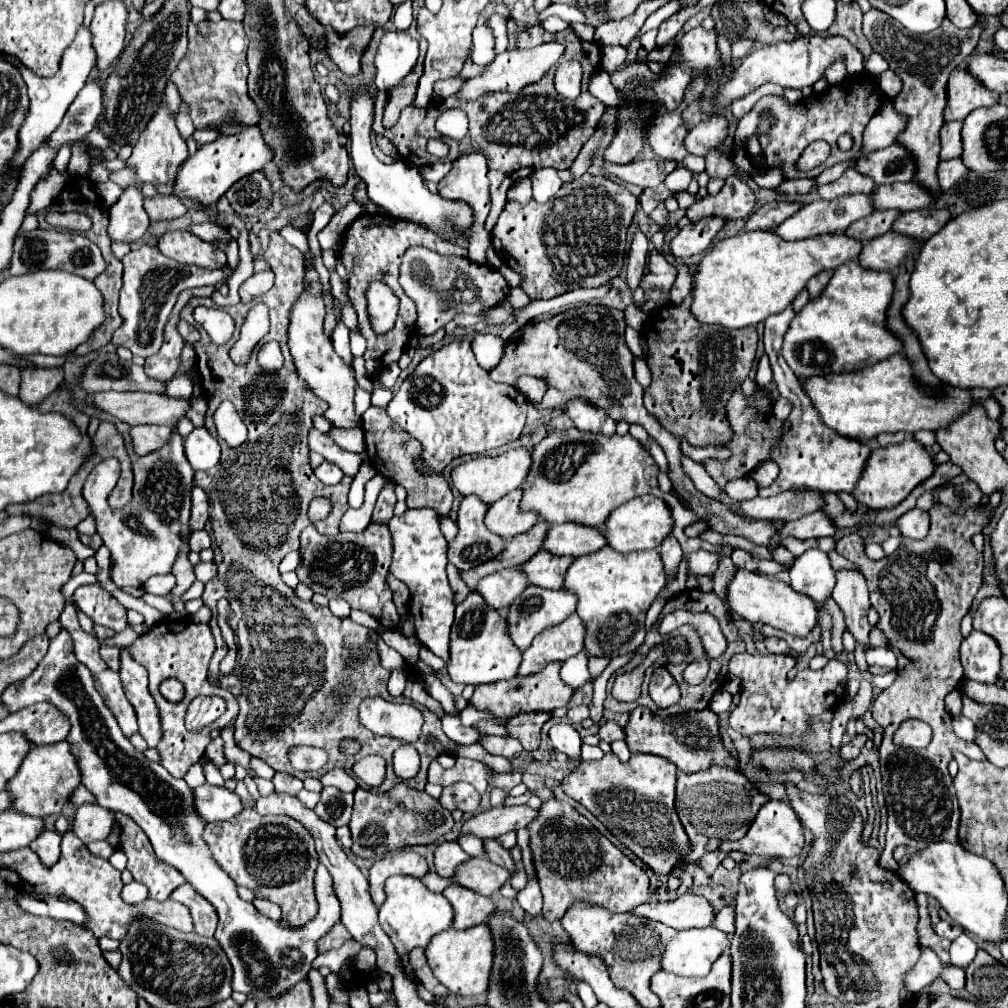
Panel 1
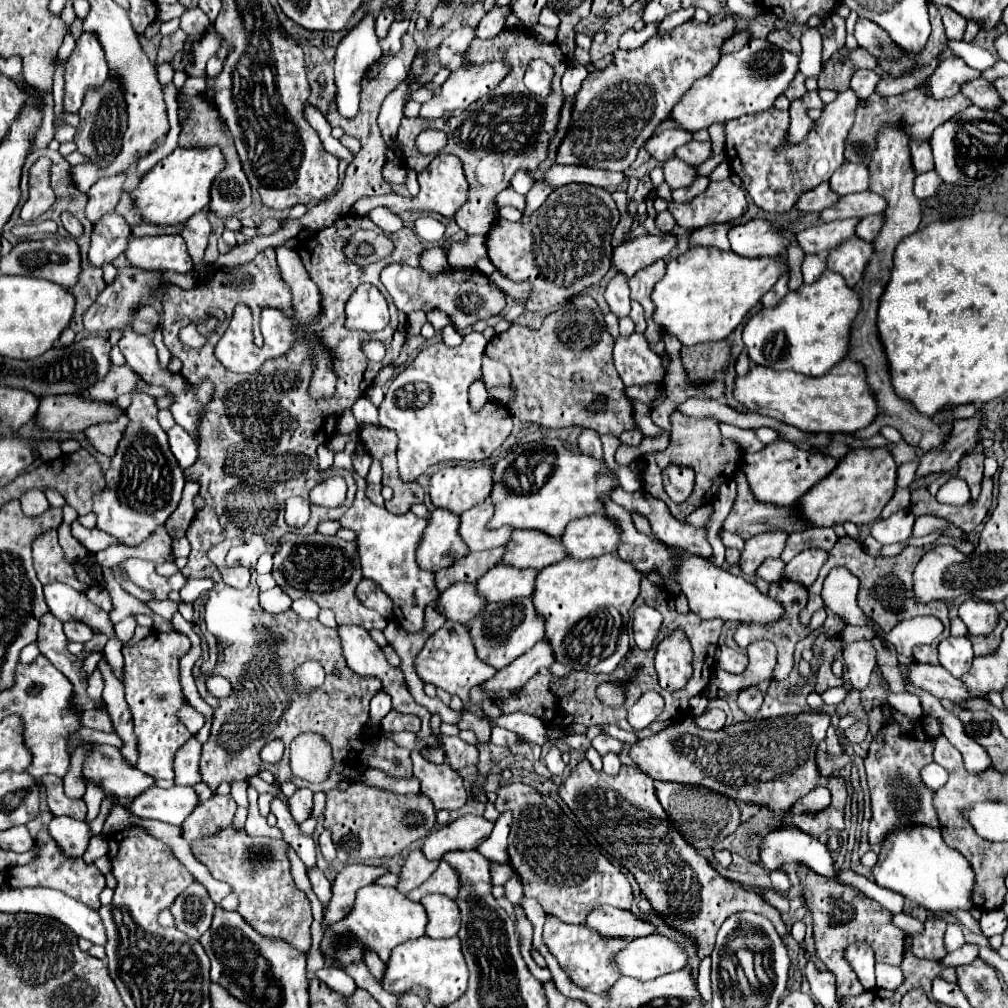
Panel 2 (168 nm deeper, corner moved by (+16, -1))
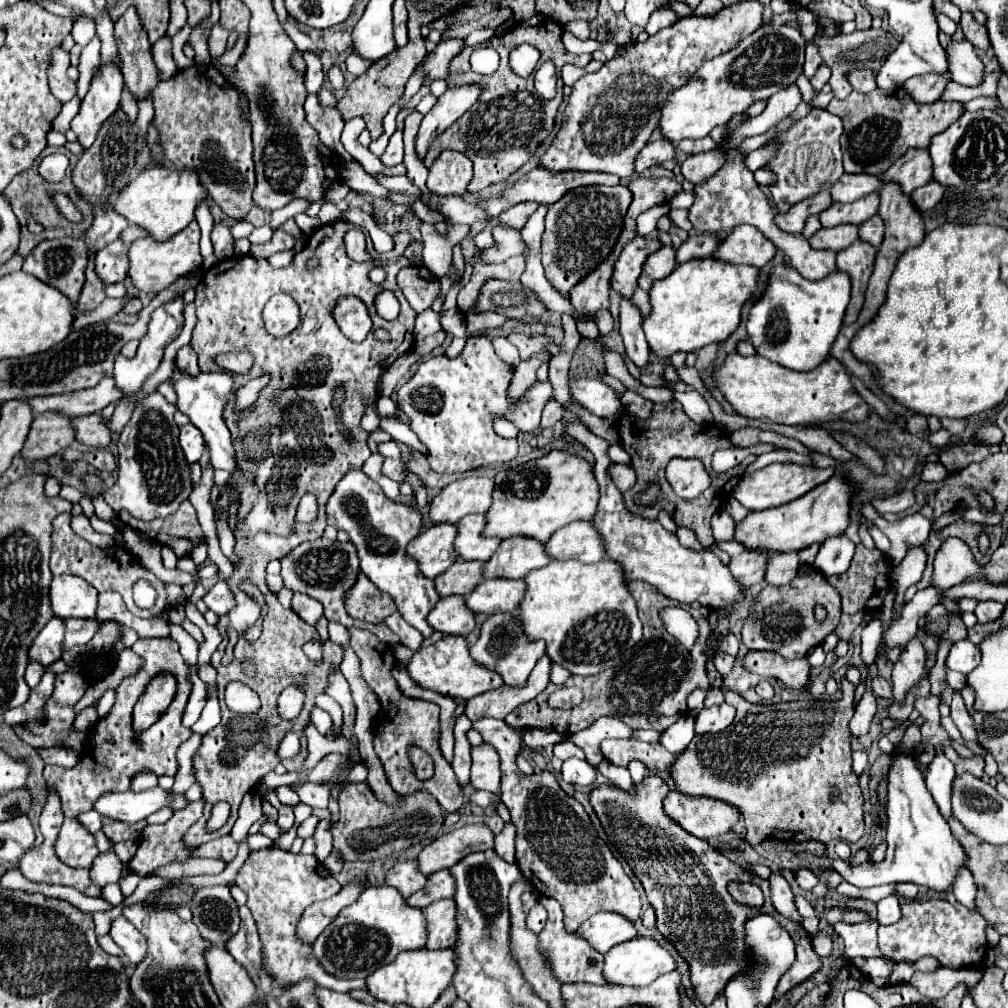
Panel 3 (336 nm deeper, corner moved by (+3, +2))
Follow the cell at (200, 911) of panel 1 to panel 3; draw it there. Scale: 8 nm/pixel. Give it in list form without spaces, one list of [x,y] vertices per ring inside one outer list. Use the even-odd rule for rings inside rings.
[[[225,886],[199,888],[191,900],[191,912],[201,936],[217,946],[227,942],[241,924],[239,906],[233,904],[229,888]]]

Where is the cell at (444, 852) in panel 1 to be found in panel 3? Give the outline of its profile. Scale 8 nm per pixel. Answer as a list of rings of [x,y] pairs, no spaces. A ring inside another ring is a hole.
[[[417,860],[397,862],[385,872],[385,884],[399,890],[403,898],[409,898],[413,892],[421,890],[427,882],[427,876],[417,874]]]

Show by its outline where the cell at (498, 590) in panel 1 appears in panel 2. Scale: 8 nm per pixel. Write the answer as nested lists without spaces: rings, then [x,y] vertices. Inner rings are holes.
[[[454,583],[440,595],[440,605],[448,619],[468,623],[484,609],[486,601],[476,593],[474,583]]]

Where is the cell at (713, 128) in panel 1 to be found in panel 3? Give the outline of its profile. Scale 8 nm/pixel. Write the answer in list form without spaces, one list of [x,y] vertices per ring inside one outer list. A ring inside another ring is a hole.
[[[665,140],[649,142],[635,158],[635,172],[641,174],[643,170],[647,170],[655,164],[663,164],[673,158],[675,158],[675,146],[669,146],[669,142],[665,142]]]

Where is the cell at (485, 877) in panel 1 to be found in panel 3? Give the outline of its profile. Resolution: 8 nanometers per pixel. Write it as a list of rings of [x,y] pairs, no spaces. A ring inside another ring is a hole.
[[[441,870],[433,876],[429,876],[425,888],[411,894],[405,900],[405,904],[413,906],[413,908],[425,908],[435,900],[443,900],[443,898],[451,898],[451,896],[453,896],[453,876],[449,874],[449,870]]]

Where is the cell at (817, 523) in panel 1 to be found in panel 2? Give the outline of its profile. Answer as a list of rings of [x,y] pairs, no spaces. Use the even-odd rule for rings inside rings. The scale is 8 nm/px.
[[[768,531],[754,535],[746,541],[742,557],[740,557],[740,567],[746,575],[754,575],[758,565],[762,563],[764,557],[780,557],[784,543],[788,539],[786,531]]]

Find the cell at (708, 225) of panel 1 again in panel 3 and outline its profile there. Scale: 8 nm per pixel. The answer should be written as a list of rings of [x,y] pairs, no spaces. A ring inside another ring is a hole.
[[[635,236],[621,252],[615,262],[613,276],[611,276],[611,290],[619,292],[623,298],[629,298],[637,286],[637,278],[641,274],[641,266],[651,250],[661,248],[659,240]]]

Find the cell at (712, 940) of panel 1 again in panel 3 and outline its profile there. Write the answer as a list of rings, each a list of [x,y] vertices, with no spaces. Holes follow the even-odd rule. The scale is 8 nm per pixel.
[[[633,938],[623,944],[613,946],[603,960],[603,978],[607,984],[619,984],[619,986],[647,986],[661,974],[667,974],[675,970],[675,960],[669,956],[665,948],[661,948],[655,940],[651,938]]]

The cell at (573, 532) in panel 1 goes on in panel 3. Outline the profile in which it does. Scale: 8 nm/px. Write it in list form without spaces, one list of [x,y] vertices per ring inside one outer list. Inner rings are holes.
[[[507,538],[499,544],[495,554],[485,562],[483,576],[485,578],[509,578],[519,580],[529,574],[529,570],[537,570],[545,566],[551,558],[545,558],[545,550],[541,542],[533,542],[531,538]]]

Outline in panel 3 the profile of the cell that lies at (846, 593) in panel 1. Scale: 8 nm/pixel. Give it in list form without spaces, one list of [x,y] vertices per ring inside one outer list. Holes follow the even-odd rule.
[[[877,676],[877,678],[873,678],[873,680],[871,680],[871,688],[873,688],[873,692],[875,692],[877,696],[881,696],[881,698],[887,698],[887,700],[891,700],[891,698],[893,698],[891,684],[889,684],[887,680],[883,680],[881,676]]]

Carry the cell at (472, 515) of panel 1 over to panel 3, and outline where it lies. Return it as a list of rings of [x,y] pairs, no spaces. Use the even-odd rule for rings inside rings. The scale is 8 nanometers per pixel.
[[[455,524],[429,526],[417,538],[407,544],[407,556],[419,566],[425,578],[435,578],[445,568],[449,568],[457,558],[453,558],[453,538],[457,536]]]

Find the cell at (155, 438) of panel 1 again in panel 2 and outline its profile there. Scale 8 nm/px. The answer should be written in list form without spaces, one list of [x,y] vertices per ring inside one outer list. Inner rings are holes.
[[[122,415],[122,417],[120,417],[118,421],[114,421],[114,423],[92,425],[92,427],[88,427],[88,431],[84,431],[84,433],[86,433],[86,437],[90,439],[90,443],[94,445],[96,451],[112,457],[112,455],[116,453],[116,449],[118,449],[118,443],[122,441],[124,431],[126,431],[128,425],[130,425],[128,417]]]

